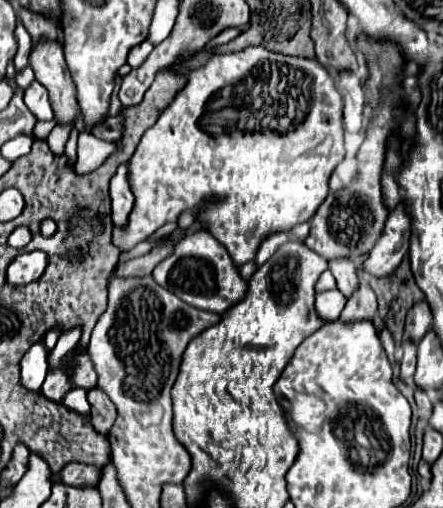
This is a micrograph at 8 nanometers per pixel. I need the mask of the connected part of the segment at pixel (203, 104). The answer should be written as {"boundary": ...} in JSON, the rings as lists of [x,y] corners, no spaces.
{"boundary":[[[262,45],[248,47],[248,49],[242,49],[242,51],[236,51],[236,53],[212,53],[202,67],[188,69],[188,71],[184,71],[184,75],[188,79],[186,85],[176,93],[174,101],[160,111],[156,123],[142,135],[142,139],[140,139],[140,143],[138,143],[138,147],[136,147],[132,159],[130,159],[130,183],[132,183],[136,203],[134,203],[134,209],[130,211],[130,215],[128,215],[128,225],[122,227],[122,229],[114,227],[112,241],[114,241],[116,247],[120,247],[120,253],[126,253],[136,243],[148,239],[162,225],[166,225],[170,221],[176,223],[178,215],[184,209],[198,207],[202,203],[202,199],[208,197],[208,195],[218,195],[220,203],[208,207],[204,213],[200,213],[198,219],[208,225],[208,231],[228,249],[234,265],[240,267],[242,263],[254,261],[254,255],[256,255],[262,239],[266,239],[274,231],[288,231],[298,223],[310,221],[312,215],[316,213],[316,207],[320,207],[320,203],[326,199],[328,179],[330,179],[334,167],[346,155],[346,151],[344,151],[344,131],[342,131],[344,101],[342,101],[342,95],[336,89],[332,75],[316,59],[304,59],[304,57],[290,57],[290,55],[274,53],[274,51],[268,51]]]}

